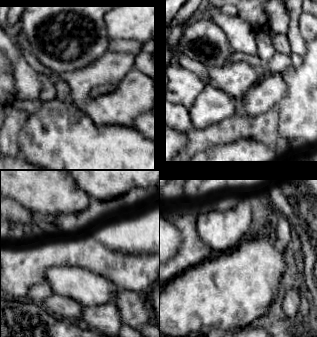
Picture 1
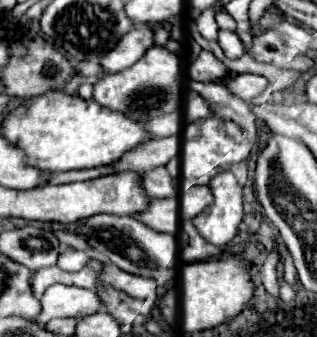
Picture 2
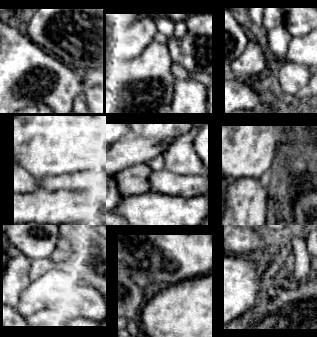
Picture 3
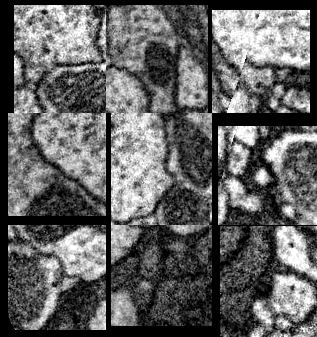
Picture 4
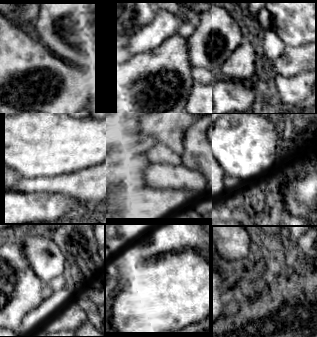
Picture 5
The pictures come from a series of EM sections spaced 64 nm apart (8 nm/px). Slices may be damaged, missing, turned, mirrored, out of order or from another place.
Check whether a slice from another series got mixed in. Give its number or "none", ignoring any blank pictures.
4

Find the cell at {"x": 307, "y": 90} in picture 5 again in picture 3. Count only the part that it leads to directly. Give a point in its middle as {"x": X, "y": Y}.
{"x": 293, "y": 77}

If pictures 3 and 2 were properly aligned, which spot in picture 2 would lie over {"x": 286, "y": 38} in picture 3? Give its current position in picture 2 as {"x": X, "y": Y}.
{"x": 244, "y": 43}

